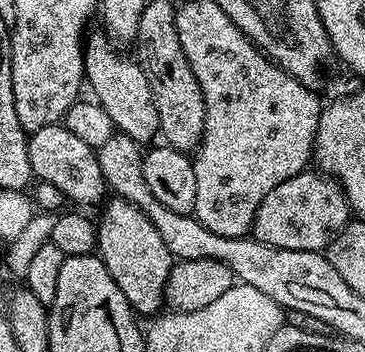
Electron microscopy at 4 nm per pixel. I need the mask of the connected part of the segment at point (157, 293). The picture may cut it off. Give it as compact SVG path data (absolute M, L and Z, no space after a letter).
M110 197L105 200L102 209L102 220L99 218L96 223L98 258L104 261L108 273L112 273L112 281L120 285L120 293L124 293L135 313L157 316L164 307L168 273L176 262L174 256L168 253L168 245L164 245L160 233L156 233L156 225L152 225L152 221L148 221L136 205L126 199Z

